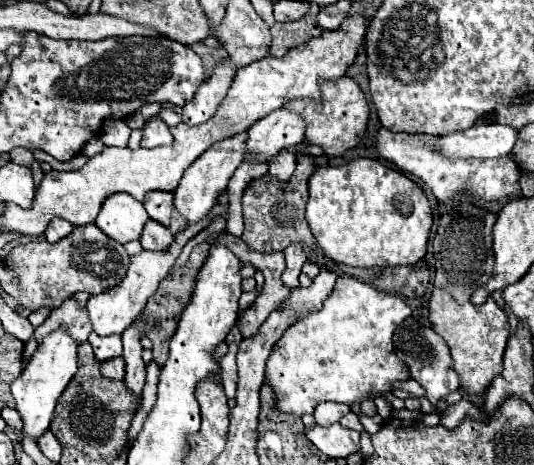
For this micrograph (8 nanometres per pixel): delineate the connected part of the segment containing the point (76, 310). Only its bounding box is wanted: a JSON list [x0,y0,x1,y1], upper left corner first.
[34,297,92,341]

